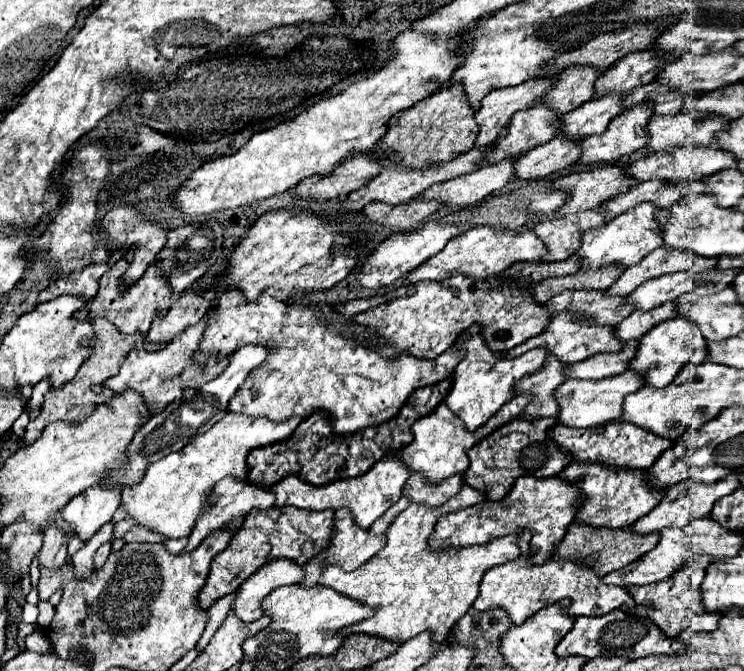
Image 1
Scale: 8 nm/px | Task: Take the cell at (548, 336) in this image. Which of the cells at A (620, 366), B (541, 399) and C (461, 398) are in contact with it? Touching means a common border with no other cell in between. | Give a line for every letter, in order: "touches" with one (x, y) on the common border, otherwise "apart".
A: touches (595, 354)
B: touches (557, 359)
C: touches (517, 356)

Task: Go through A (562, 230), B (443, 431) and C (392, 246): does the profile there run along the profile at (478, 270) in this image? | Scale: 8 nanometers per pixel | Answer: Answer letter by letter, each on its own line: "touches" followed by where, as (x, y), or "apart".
A: touches (541, 241)
B: apart
C: touches (433, 255)

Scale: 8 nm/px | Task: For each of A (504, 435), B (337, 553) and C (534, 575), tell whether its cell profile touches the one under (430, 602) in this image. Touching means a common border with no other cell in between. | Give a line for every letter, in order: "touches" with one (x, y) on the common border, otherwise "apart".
A: touches (476, 490)
B: touches (363, 563)
C: touches (485, 572)

